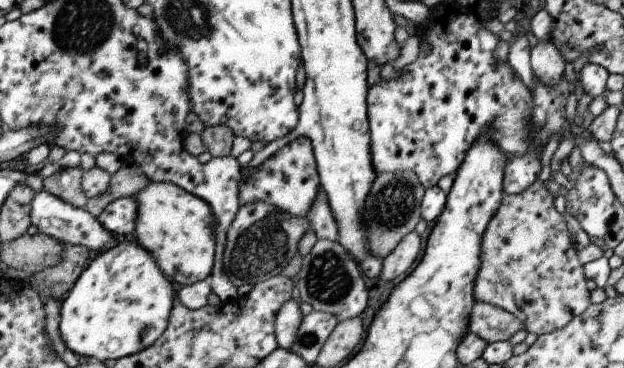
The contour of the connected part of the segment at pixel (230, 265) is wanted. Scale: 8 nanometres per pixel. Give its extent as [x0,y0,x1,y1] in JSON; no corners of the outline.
[222,197,338,288]

